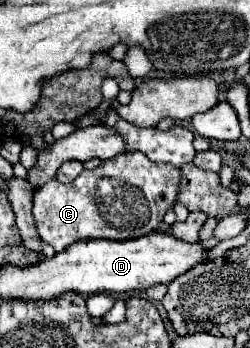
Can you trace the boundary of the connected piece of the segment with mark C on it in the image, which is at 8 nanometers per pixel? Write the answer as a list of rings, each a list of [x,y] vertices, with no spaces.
[[[142,152],[118,154],[118,158],[110,158],[94,170],[82,170],[70,184],[52,178],[46,186],[36,188],[32,204],[36,230],[56,252],[62,252],[84,238],[140,238],[154,232],[166,210],[174,206],[178,182],[180,170],[170,164],[154,164]]]

